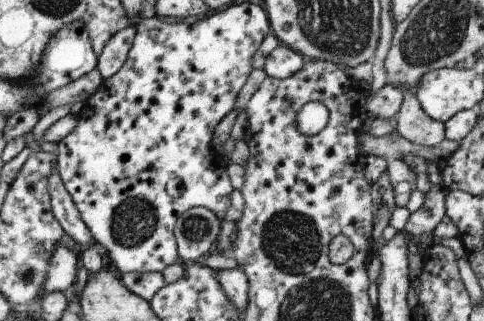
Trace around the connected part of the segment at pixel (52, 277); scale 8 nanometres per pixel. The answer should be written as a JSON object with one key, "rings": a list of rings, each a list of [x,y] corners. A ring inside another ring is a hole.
{"rings":[[[56,244],[49,260],[49,268],[44,280],[44,292],[69,293],[76,277],[76,251]]]}

